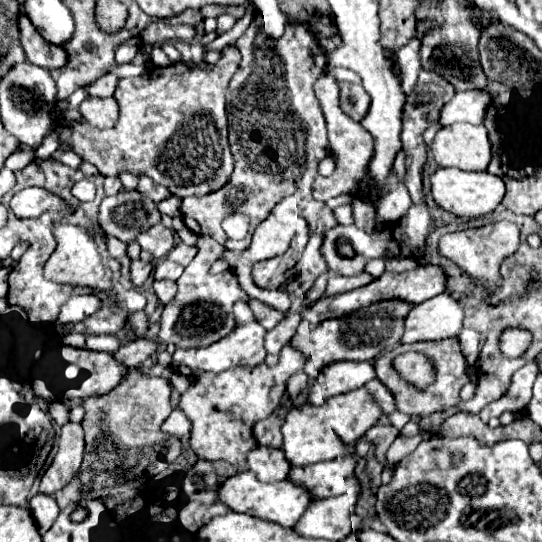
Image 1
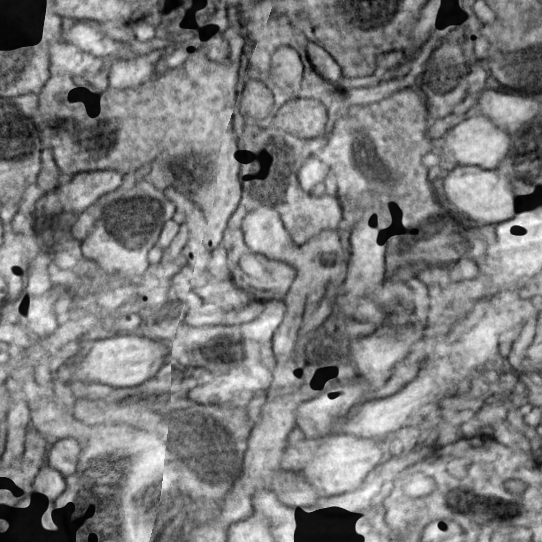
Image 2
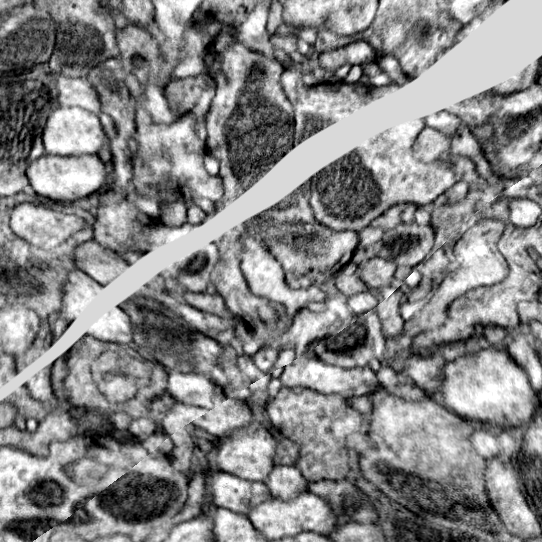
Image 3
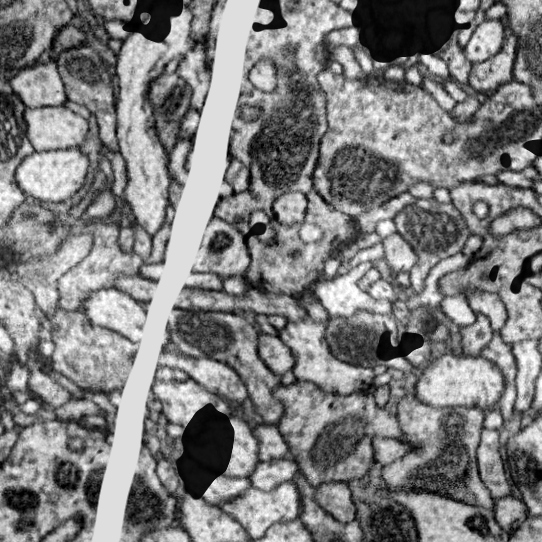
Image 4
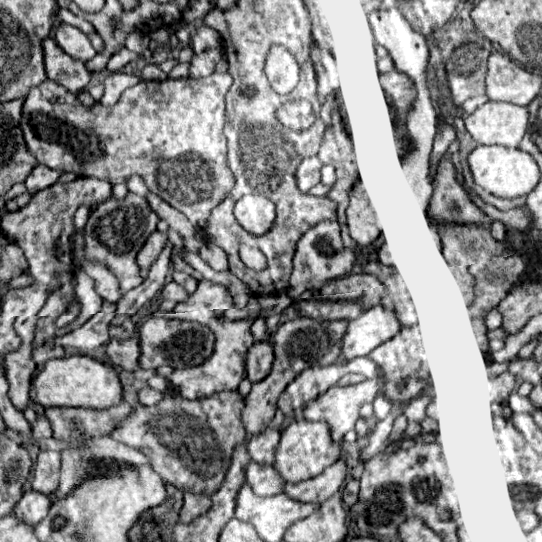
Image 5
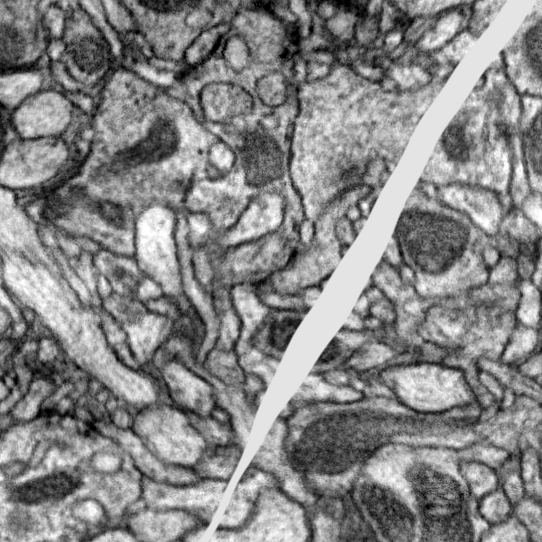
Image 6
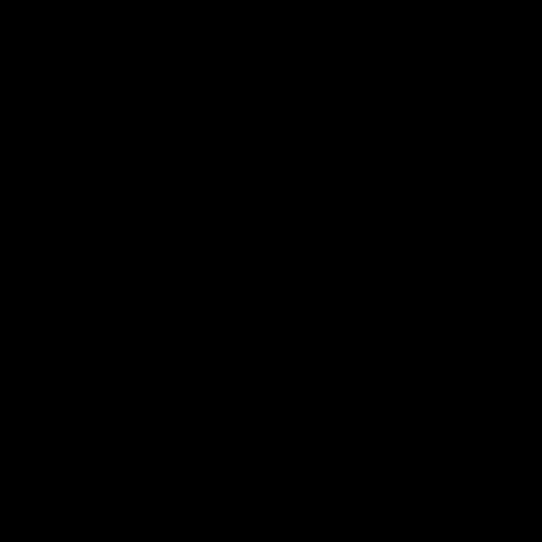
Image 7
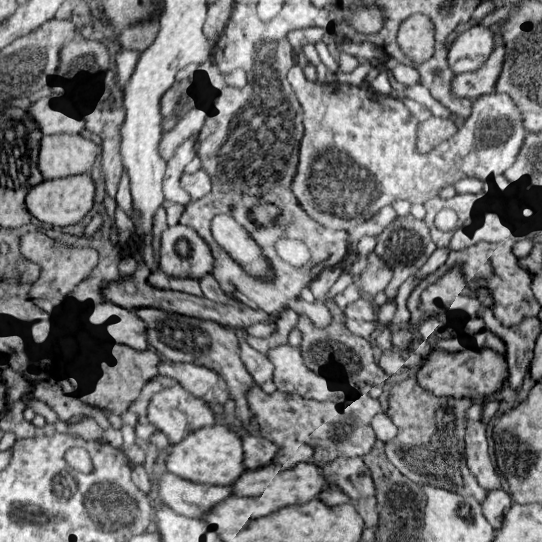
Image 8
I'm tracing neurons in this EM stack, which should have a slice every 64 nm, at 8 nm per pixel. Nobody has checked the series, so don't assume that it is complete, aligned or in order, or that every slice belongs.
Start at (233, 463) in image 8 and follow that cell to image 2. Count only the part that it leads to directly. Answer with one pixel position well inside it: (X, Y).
(341, 463)

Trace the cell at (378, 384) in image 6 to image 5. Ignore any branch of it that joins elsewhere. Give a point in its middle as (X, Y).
(148, 397)

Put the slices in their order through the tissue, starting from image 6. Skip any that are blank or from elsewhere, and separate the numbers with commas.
6, 2, 5, 4, 8, 1, 3

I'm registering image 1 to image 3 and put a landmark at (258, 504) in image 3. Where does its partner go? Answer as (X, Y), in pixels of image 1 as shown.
(296, 490)

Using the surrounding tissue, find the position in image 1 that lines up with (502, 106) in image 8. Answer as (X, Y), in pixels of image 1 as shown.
(26, 79)

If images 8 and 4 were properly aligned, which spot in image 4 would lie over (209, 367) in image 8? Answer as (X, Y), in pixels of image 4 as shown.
(221, 357)

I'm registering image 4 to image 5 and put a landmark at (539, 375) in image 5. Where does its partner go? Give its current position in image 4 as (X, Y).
(2, 379)

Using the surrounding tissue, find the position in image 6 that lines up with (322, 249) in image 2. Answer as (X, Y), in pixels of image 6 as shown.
(205, 231)

